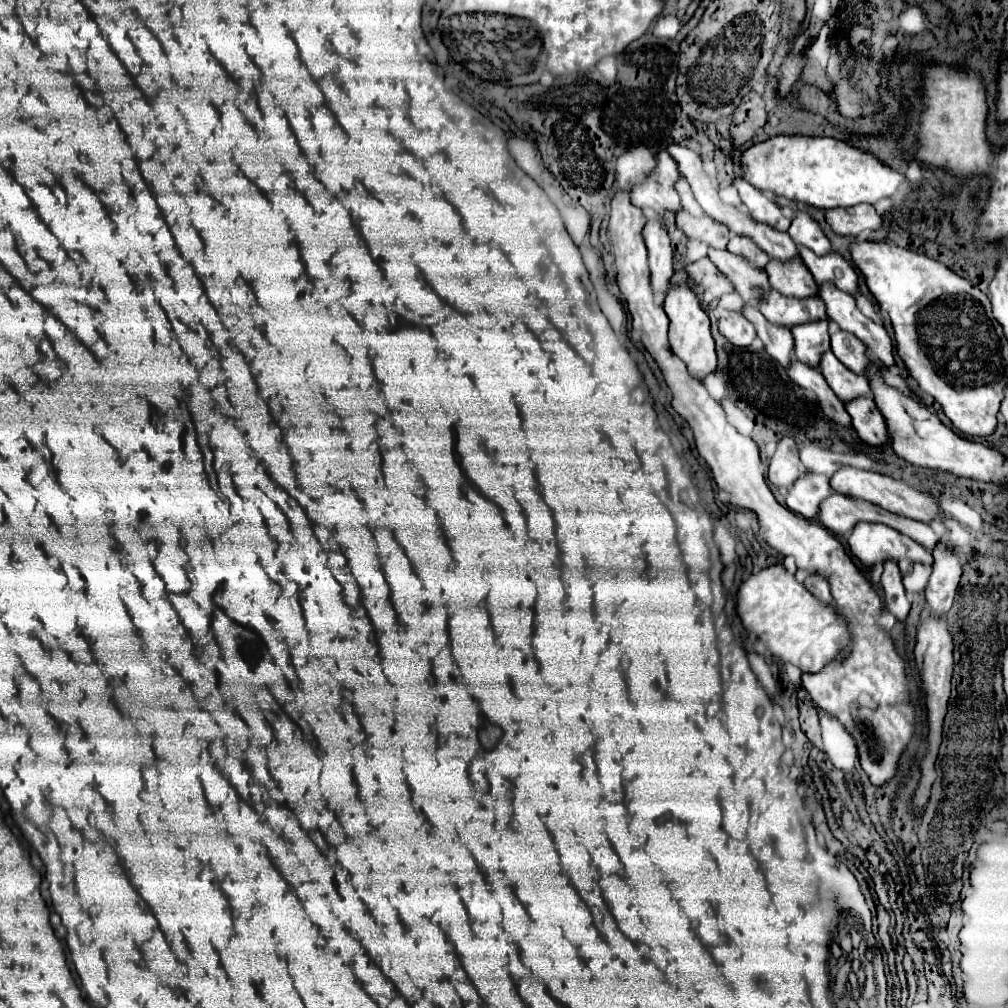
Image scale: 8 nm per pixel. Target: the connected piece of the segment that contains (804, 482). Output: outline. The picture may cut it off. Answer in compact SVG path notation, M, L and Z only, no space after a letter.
M806 472L802 478L798 478L792 486L792 490L786 496L786 504L792 512L812 520L818 516L820 502L826 500L826 496L832 494L830 478L814 472Z

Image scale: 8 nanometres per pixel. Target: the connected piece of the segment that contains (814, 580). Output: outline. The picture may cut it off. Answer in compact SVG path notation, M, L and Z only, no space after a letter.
M812 574L812 576L806 578L806 584L804 586L822 604L832 604L832 594L830 594L830 586L828 586L826 578L822 578L818 574Z

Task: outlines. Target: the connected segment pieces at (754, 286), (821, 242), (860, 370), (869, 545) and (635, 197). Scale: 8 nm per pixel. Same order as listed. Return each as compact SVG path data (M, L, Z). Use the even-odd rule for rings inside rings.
M710 248L708 256L720 272L726 272L726 278L734 284L734 290L742 296L746 304L760 302L764 294L770 290L766 272L754 268L742 256L734 256L728 250L716 250L716 248Z
M806 212L796 214L796 218L792 220L792 226L788 228L788 234L796 244L802 244L802 246L814 250L814 254L818 254L818 256L824 256L826 252L832 250L828 238L820 230L820 226Z
M836 330L832 334L832 352L834 356L854 374L866 374L866 368L872 364L872 358L868 356L868 348L864 342L860 342L854 334Z
M860 522L848 536L850 552L864 564L874 566L886 560L908 558L920 564L932 564L932 554L912 538L884 524Z
M662 150L658 154L658 168L646 178L644 184L636 184L630 188L630 198L638 208L650 208L658 214L664 212L680 212L680 196L674 190L676 180L680 178L680 170L676 160Z

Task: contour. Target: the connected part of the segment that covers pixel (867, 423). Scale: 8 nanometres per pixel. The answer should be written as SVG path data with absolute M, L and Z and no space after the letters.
M860 396L852 402L846 402L846 410L852 416L852 426L864 442L870 446L884 446L892 442L886 428L886 418L882 412L878 412L878 406L872 398Z

